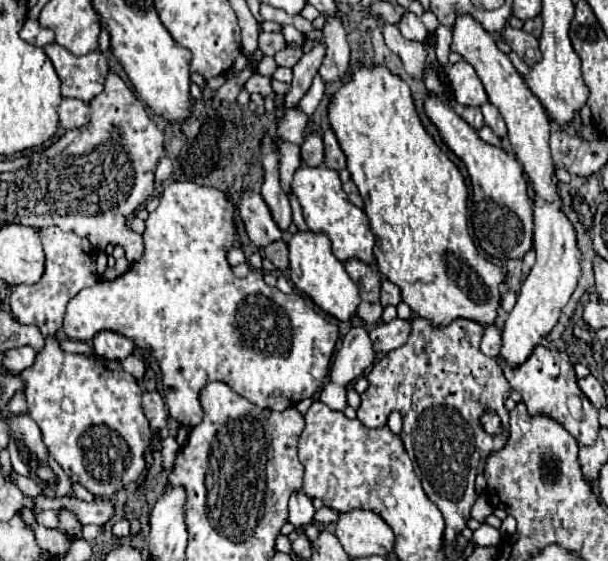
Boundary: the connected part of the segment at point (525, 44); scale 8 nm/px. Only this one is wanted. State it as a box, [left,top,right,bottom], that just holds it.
[503,25,539,65]

